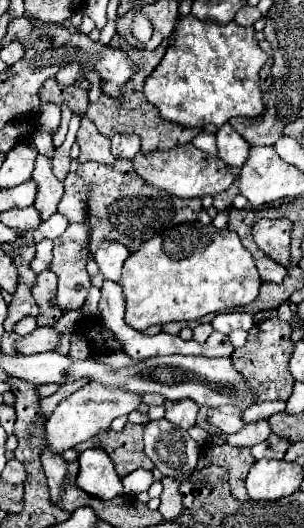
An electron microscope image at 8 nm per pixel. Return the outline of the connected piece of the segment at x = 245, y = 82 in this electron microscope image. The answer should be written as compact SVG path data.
M181 16L171 44L161 64L147 78L143 92L147 100L159 108L161 116L183 128L203 128L215 124L221 128L235 116L257 118L263 112L263 96L259 86L259 70L267 54L255 40L253 26L211 24L195 16Z

